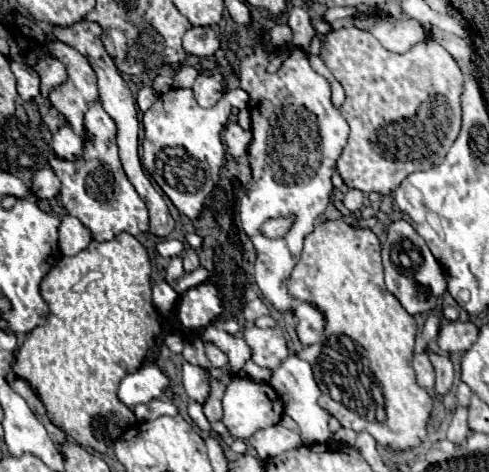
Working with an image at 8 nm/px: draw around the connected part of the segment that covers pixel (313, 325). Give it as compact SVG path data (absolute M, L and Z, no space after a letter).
M296 301L294 303L294 315L298 317L298 327L296 333L300 337L302 345L312 345L318 343L322 339L324 327L326 327L326 319L324 315L310 303L304 301Z

